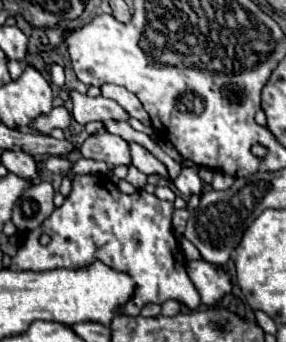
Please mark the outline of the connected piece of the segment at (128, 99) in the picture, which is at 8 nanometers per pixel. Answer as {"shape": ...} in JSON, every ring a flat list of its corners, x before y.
{"shape":[[103,85,101,87,101,95,103,97,109,97,109,99,115,99,131,117,139,119,143,125,151,125,149,115,143,109,141,101,131,91,127,91,125,87,121,87,121,85]]}

